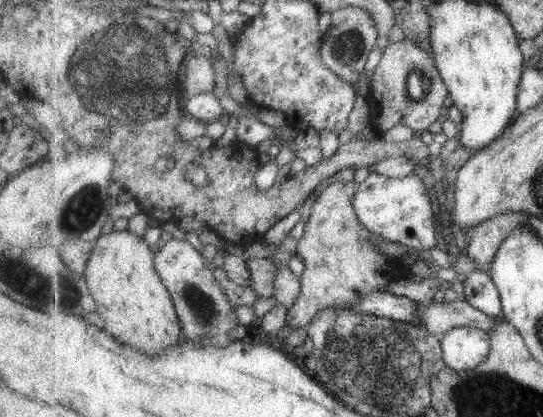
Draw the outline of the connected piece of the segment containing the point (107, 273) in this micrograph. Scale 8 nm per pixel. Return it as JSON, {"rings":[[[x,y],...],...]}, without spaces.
{"rings":[[[119,224],[95,241],[84,276],[97,301],[98,311],[106,321],[108,333],[116,337],[118,343],[132,345],[156,357],[178,345],[184,331],[177,305],[156,269],[156,253],[151,246],[142,236]]]}

